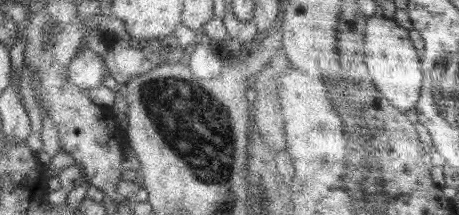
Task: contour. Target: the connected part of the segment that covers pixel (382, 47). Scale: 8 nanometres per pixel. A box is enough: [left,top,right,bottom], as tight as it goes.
[366,16,426,112]

